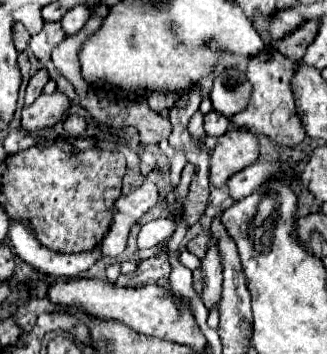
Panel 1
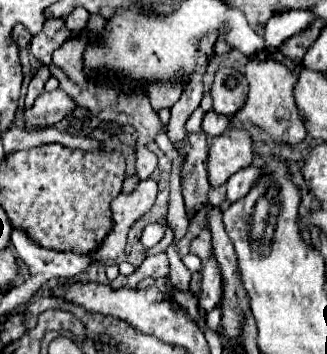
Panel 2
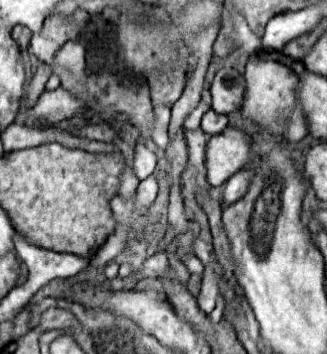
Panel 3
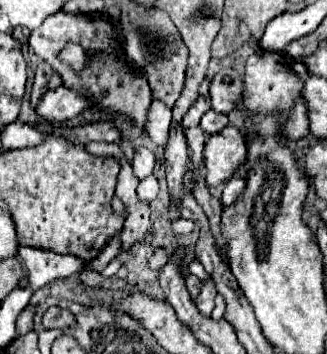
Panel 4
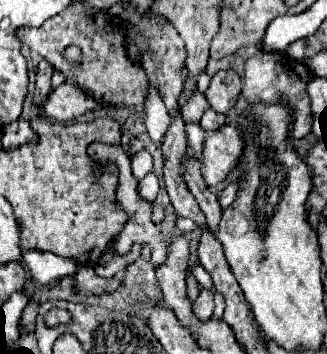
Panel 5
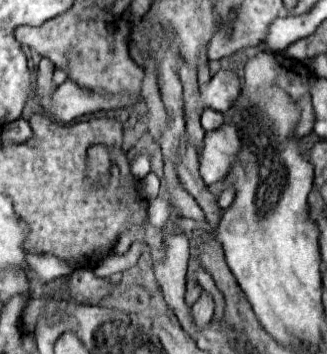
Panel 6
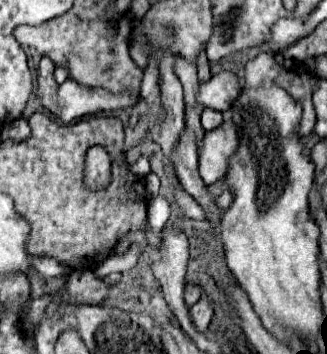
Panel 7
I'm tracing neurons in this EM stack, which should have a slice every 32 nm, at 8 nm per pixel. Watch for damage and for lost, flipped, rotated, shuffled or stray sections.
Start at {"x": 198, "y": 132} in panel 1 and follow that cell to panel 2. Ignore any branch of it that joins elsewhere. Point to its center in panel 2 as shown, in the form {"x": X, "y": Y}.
{"x": 194, "y": 124}

